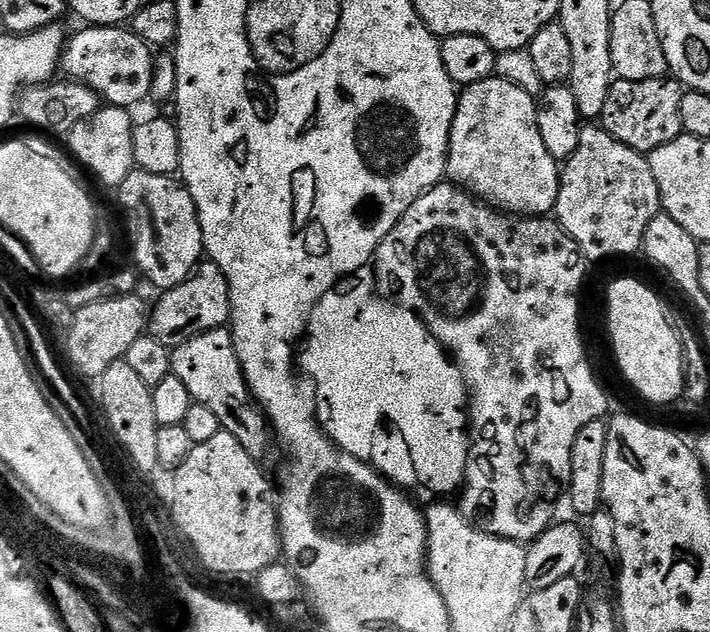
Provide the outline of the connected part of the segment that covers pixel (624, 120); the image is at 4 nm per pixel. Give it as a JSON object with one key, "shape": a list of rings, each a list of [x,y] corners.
{"shape":[[[661,78],[646,82],[630,82],[617,79],[610,90],[610,98],[606,98],[606,110],[602,117],[602,127],[612,133],[618,142],[630,146],[636,152],[650,153],[658,150],[658,146],[666,146],[666,142],[674,142],[684,132],[682,126],[682,98],[685,85],[676,78]]]}

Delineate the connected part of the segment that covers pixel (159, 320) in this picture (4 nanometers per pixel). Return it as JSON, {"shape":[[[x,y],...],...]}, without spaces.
{"shape":[[[204,262],[199,265],[191,280],[182,282],[177,288],[167,289],[155,301],[150,312],[150,332],[158,338],[158,342],[174,349],[197,336],[199,332],[225,327],[231,314],[232,302],[228,279],[217,264]]]}

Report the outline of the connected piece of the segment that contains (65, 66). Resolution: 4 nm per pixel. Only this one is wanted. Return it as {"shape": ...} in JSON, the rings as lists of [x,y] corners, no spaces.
{"shape":[[[84,26],[81,27],[81,32],[77,34],[76,37],[71,37],[71,40],[67,43],[65,47],[64,54],[62,57],[62,72],[65,72],[65,77],[71,78],[75,83],[85,84],[90,86],[98,95],[100,95],[101,101],[105,105],[114,108],[127,108],[129,110],[135,109],[135,104],[140,104],[144,99],[151,97],[153,95],[153,85],[152,85],[152,73],[153,73],[153,63],[154,63],[154,52],[153,49],[145,42],[142,38],[138,38],[134,33],[131,32],[127,27],[124,26]]]}

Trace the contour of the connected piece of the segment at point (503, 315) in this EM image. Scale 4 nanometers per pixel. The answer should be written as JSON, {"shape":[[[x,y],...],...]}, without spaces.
{"shape":[[[441,182],[426,194],[422,194],[422,198],[418,198],[418,202],[414,202],[414,206],[410,206],[410,210],[402,214],[394,230],[390,230],[388,237],[380,243],[378,263],[374,268],[378,275],[379,287],[397,288],[400,291],[399,303],[416,315],[431,321],[432,328],[456,349],[457,355],[465,363],[469,380],[472,380],[476,396],[476,420],[478,425],[483,427],[483,431],[480,432],[480,448],[472,451],[471,461],[468,463],[468,475],[458,496],[458,507],[469,524],[476,525],[492,536],[501,536],[517,542],[535,542],[552,527],[552,515],[556,512],[552,503],[559,496],[563,497],[572,483],[572,454],[576,451],[576,441],[583,434],[587,424],[603,420],[609,415],[608,396],[604,393],[591,362],[588,361],[588,352],[584,349],[583,338],[580,337],[580,291],[584,288],[588,267],[589,261],[581,252],[578,242],[574,242],[572,235],[555,219],[521,218],[505,214],[477,200],[475,196],[465,192],[463,188],[457,188],[451,182]]]}

